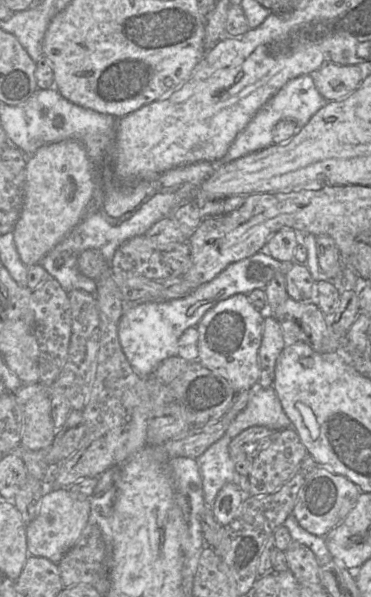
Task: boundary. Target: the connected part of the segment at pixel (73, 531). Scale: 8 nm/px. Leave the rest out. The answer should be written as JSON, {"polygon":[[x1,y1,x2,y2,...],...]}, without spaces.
{"polygon":[[47,488,40,500,38,515,26,525,26,543,29,555,45,557,58,564,78,541,88,523,89,498,77,498,69,488]]}

